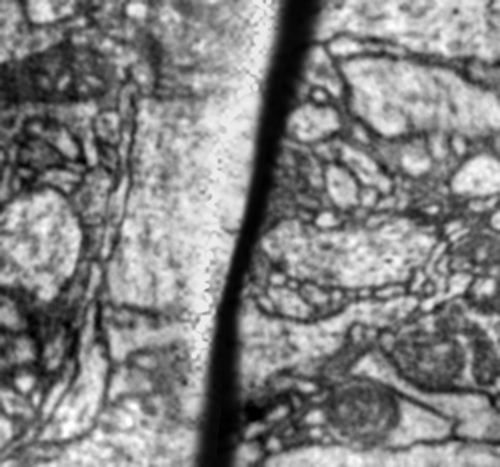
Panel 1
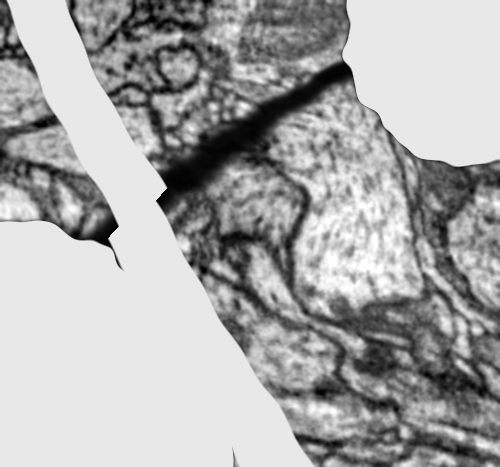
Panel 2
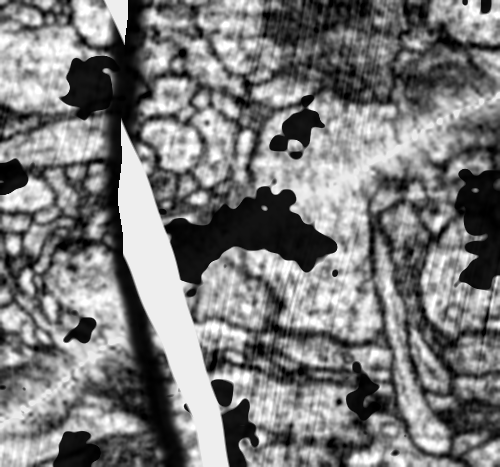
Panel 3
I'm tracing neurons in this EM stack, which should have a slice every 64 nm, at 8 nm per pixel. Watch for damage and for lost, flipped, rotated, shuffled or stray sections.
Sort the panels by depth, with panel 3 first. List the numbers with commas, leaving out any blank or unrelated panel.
3, 1, 2

